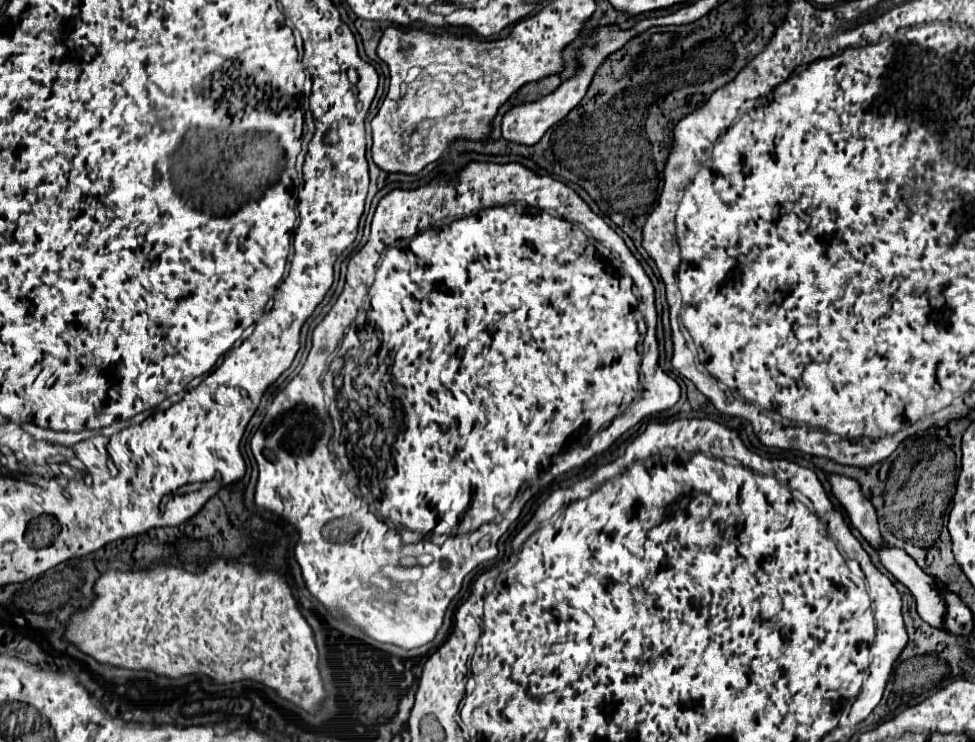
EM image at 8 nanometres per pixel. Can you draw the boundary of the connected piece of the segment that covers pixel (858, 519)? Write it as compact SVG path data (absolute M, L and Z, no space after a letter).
M828 475L828 479L832 485L832 493L844 505L846 513L850 515L852 525L870 543L870 547L876 551L886 547L886 541L882 539L882 535L878 531L878 519L876 519L874 505L862 495L860 485L854 479L842 477L842 475Z

